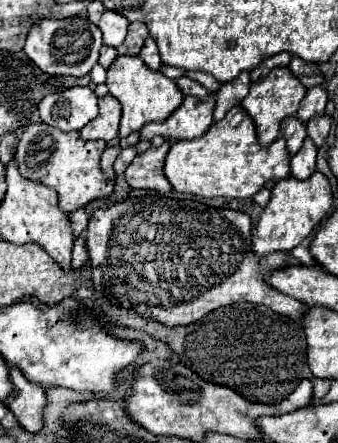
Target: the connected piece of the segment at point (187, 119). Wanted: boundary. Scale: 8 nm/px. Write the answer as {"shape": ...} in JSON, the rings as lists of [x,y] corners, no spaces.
{"shape":[[[213,94],[207,100],[197,100],[189,96],[165,122],[145,124],[141,130],[141,140],[153,140],[155,136],[169,138],[171,142],[201,138],[213,124],[213,106]]]}

